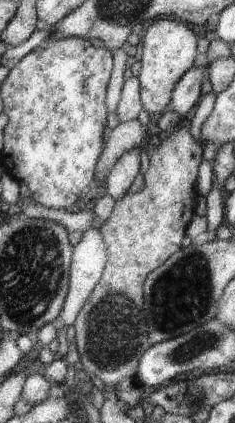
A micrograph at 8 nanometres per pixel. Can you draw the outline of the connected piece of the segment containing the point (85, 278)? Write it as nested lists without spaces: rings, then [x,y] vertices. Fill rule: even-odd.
[[[97,228],[86,229],[72,247],[68,290],[61,311],[55,319],[56,330],[74,322],[77,312],[103,271],[107,254],[105,242]]]

